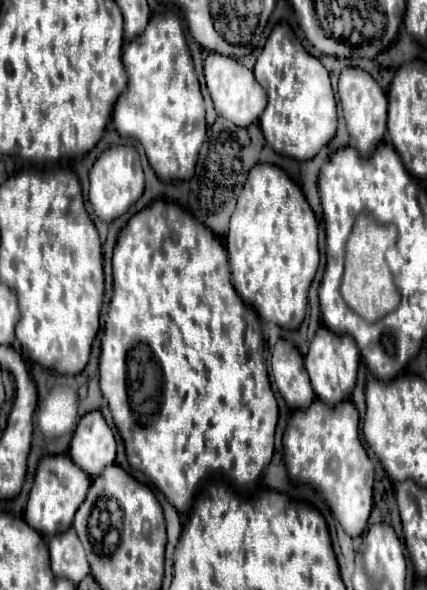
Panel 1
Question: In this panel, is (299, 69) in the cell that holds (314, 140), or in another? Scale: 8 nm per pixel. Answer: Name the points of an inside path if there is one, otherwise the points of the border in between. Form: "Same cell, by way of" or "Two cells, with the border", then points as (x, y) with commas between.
Same cell, by way of (310, 102)

